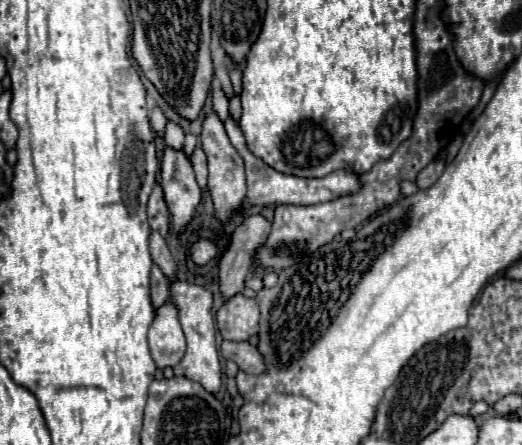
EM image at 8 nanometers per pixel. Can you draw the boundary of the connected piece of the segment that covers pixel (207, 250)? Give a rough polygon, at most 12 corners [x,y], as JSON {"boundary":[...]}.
{"boundary":[[198,240],[192,246],[192,260],[206,264],[220,256],[210,240]]}

